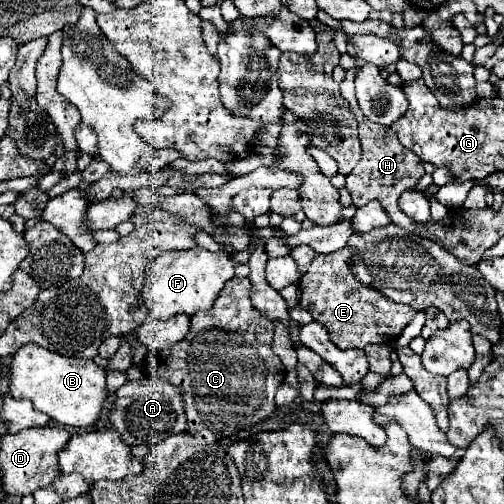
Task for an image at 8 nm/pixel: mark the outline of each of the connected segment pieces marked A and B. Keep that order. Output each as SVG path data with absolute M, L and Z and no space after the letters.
M143 378L137 382L127 382L115 392L113 408L109 410L109 420L121 434L123 442L129 446L135 444L155 444L173 434L185 432L185 412L179 388L159 378Z
M25 344L17 350L11 362L9 396L15 400L27 398L37 410L51 416L51 420L65 426L91 426L99 418L107 400L105 392L105 370L93 360L65 358L49 352L37 344Z

